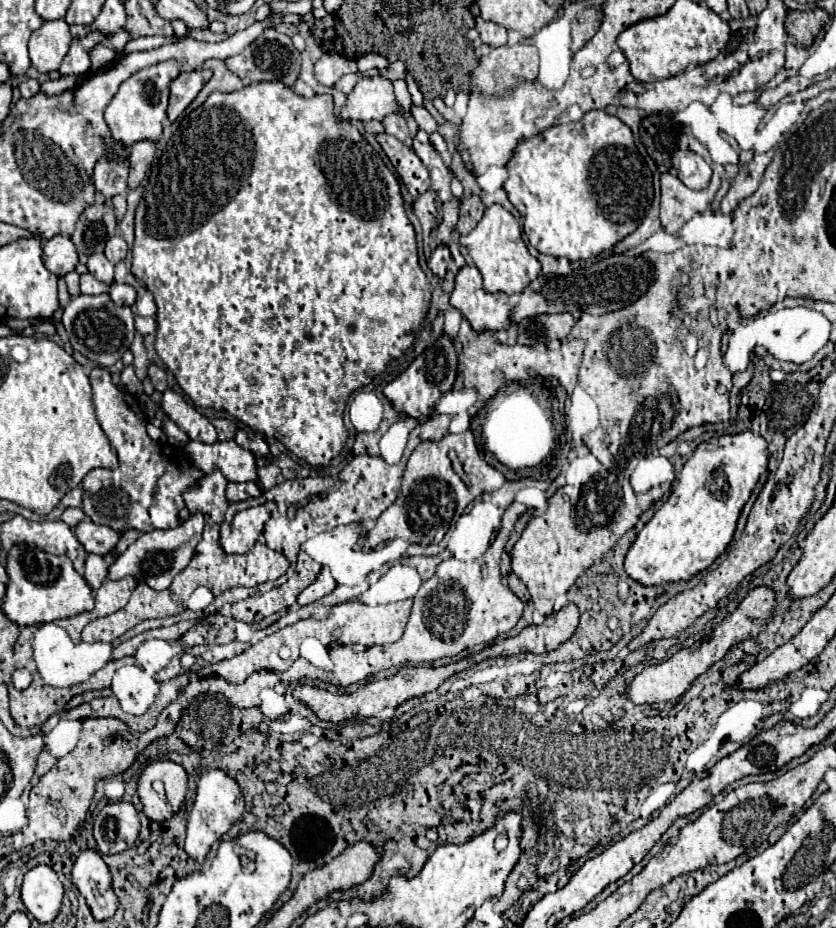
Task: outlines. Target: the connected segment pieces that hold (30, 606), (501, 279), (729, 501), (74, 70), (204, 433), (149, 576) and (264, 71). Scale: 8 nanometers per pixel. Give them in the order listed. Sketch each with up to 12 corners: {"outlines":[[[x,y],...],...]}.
{"outlines":[[[6,554],[4,614],[18,626],[94,608],[68,556]],[[488,206],[460,244],[486,292],[520,294],[540,274],[518,220]],[[750,430],[702,442],[624,562],[690,580],[732,542],[768,466]],[[98,32],[74,40],[60,66],[60,76],[80,76],[90,70],[88,50],[104,40]],[[162,394],[162,410],[192,440],[216,442],[216,430],[182,394]],[[204,516],[150,530],[108,568],[166,590],[202,538]],[[274,28],[224,60],[246,82],[292,86],[300,52]]]}

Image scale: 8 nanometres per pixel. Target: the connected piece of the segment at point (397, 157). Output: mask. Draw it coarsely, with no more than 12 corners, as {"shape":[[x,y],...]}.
{"shape":[[390,134],[376,140],[410,196],[430,186],[428,170],[412,148]]}

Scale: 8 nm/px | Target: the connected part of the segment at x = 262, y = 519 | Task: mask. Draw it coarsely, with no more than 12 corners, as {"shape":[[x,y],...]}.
{"shape":[[264,506],[234,516],[220,538],[226,554],[250,552],[270,512]]}

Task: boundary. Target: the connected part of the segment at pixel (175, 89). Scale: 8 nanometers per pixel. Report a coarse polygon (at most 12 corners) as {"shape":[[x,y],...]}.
{"shape":[[210,70],[182,72],[170,84],[168,118],[176,120],[210,80]]}

